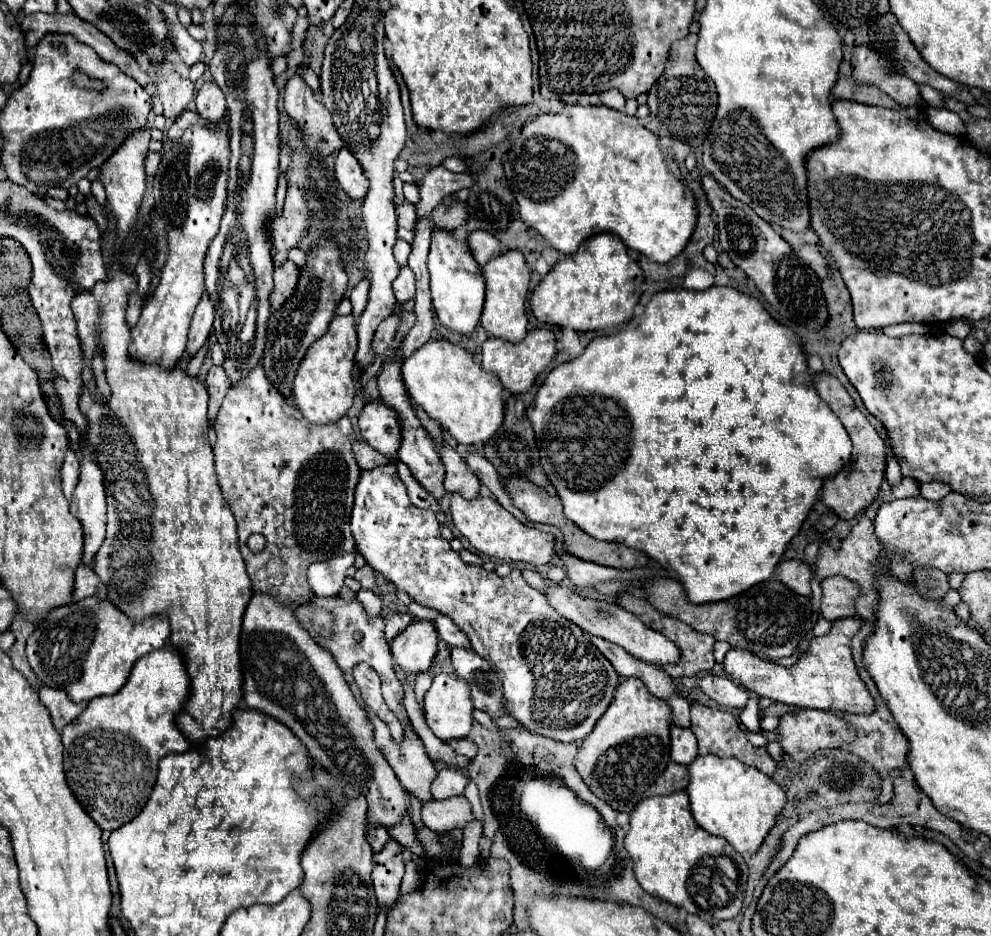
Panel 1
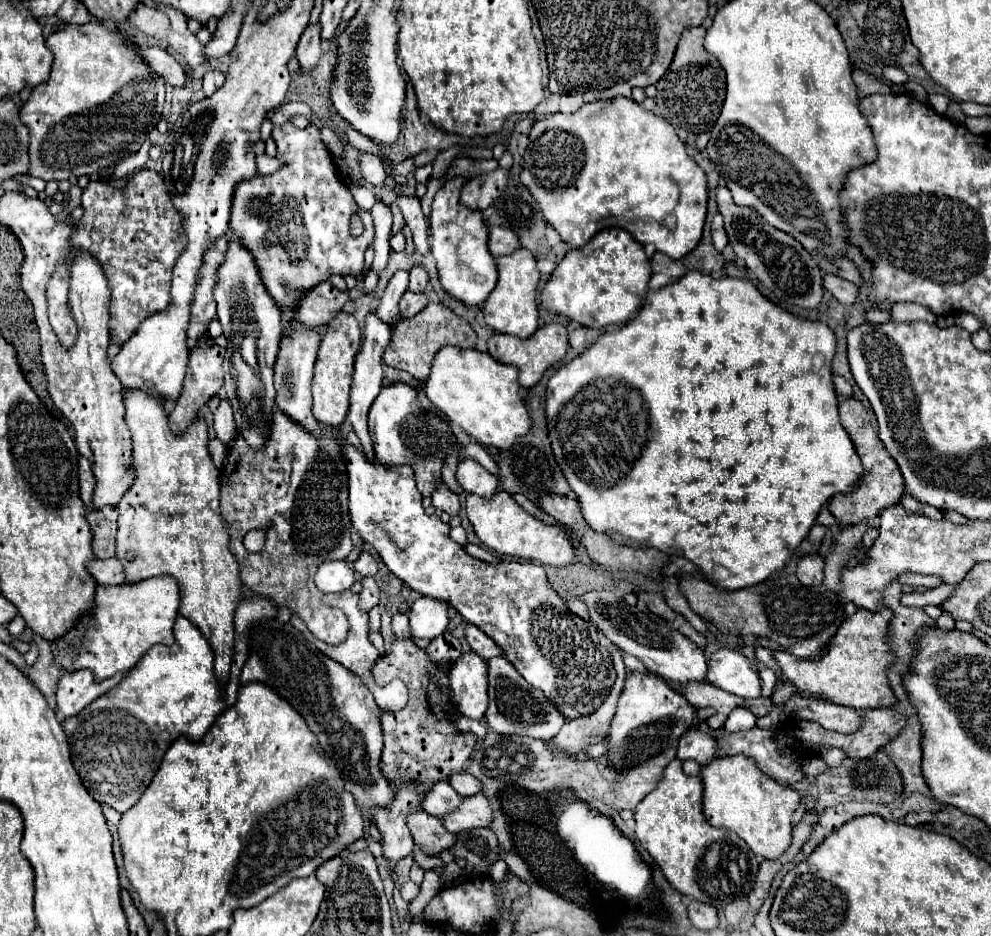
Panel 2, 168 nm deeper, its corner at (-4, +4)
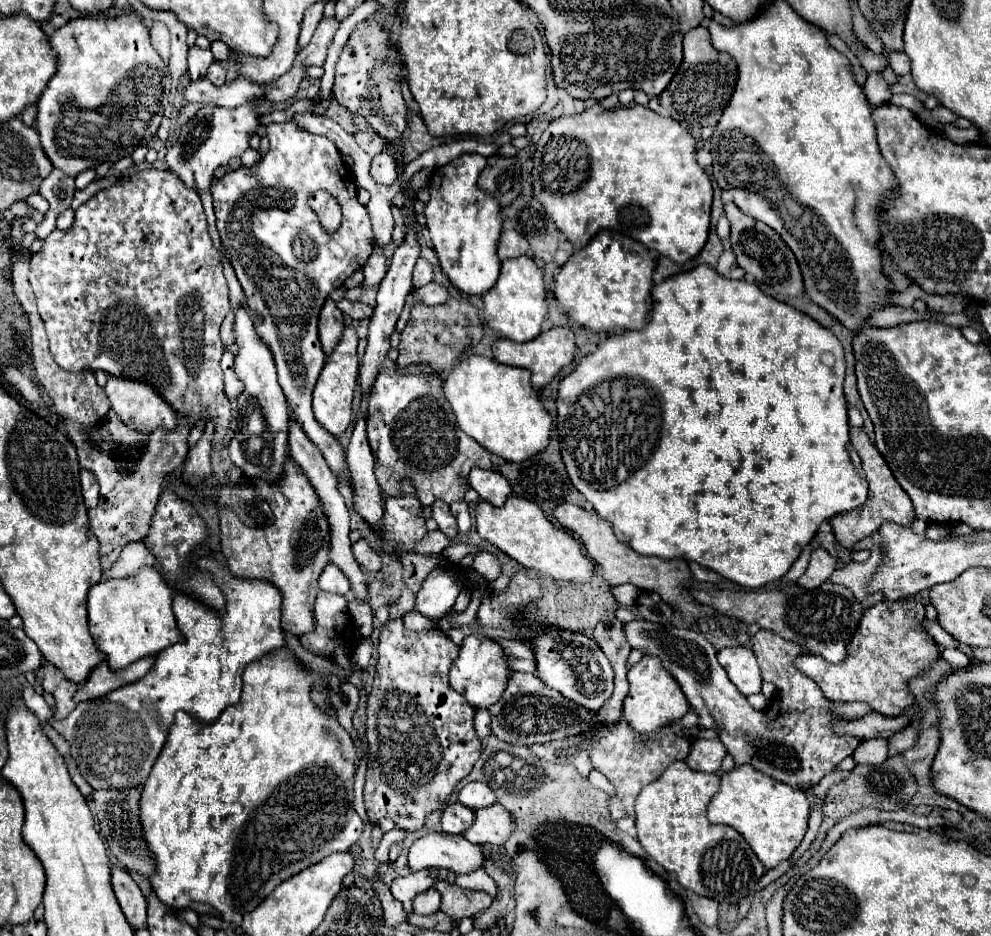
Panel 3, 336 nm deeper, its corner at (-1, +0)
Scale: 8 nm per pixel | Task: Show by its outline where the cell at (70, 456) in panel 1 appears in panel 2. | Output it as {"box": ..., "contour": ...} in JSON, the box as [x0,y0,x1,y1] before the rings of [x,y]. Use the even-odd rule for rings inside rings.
{"box":[78,456,94,506],"contour":[[[80,456],[78,460],[78,480],[80,480],[80,500],[90,506],[90,498],[92,498],[92,490],[94,490],[94,476],[90,470],[90,462]]]}

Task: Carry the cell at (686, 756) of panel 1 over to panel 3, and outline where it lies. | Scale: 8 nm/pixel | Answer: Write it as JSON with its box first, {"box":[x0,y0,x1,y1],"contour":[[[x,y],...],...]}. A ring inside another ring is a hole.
{"box":[685,740,727,772],"contour":[[[695,740],[691,746],[691,754],[685,760],[689,768],[701,772],[717,772],[725,758],[727,750],[719,740]]]}

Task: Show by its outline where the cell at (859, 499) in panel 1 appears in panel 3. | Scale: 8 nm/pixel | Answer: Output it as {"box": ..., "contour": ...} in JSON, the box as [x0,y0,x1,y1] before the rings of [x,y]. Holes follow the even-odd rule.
{"box":[831,428,915,548],"contour":[[[851,428],[849,432],[851,436],[851,444],[853,448],[857,450],[859,458],[861,458],[861,464],[863,464],[863,470],[867,474],[867,482],[869,482],[869,498],[865,502],[865,506],[857,512],[845,512],[845,514],[839,514],[831,520],[833,524],[833,532],[835,532],[835,538],[837,542],[843,546],[843,548],[853,548],[859,540],[871,536],[873,532],[879,530],[879,526],[889,520],[889,522],[895,522],[895,524],[911,524],[915,520],[915,510],[913,510],[913,504],[911,504],[911,498],[909,494],[903,492],[903,488],[899,486],[899,482],[895,480],[895,476],[891,474],[889,466],[885,464],[883,456],[879,454],[879,450],[869,442],[869,436],[861,430],[861,428]]]}

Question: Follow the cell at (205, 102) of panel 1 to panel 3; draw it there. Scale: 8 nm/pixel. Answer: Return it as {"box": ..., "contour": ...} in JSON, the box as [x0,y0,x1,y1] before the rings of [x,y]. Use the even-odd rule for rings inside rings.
{"box":[207,62,225,86],"contour":[[[213,62],[213,64],[209,66],[207,78],[209,78],[215,86],[223,86],[223,84],[225,84],[225,68],[223,68],[219,62]]]}

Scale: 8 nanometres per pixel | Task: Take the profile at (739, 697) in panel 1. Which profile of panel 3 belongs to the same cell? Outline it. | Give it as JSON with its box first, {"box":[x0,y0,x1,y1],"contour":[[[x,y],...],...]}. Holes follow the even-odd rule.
{"box":[717,646,761,696],"contour":[[[747,646],[737,648],[723,648],[717,652],[719,664],[729,674],[729,680],[737,686],[737,690],[745,696],[761,692],[761,670],[755,658],[755,652]]]}

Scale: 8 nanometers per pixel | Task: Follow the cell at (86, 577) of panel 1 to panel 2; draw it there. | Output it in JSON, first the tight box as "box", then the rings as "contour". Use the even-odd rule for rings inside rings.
{"box":[86,558,126,586],"contour":[[[94,558],[86,564],[88,572],[92,574],[92,578],[96,580],[96,584],[106,584],[106,586],[118,586],[118,584],[124,584],[126,578],[124,578],[124,572],[122,572],[122,566],[116,558],[110,558],[110,560],[100,560],[100,558]]]}

